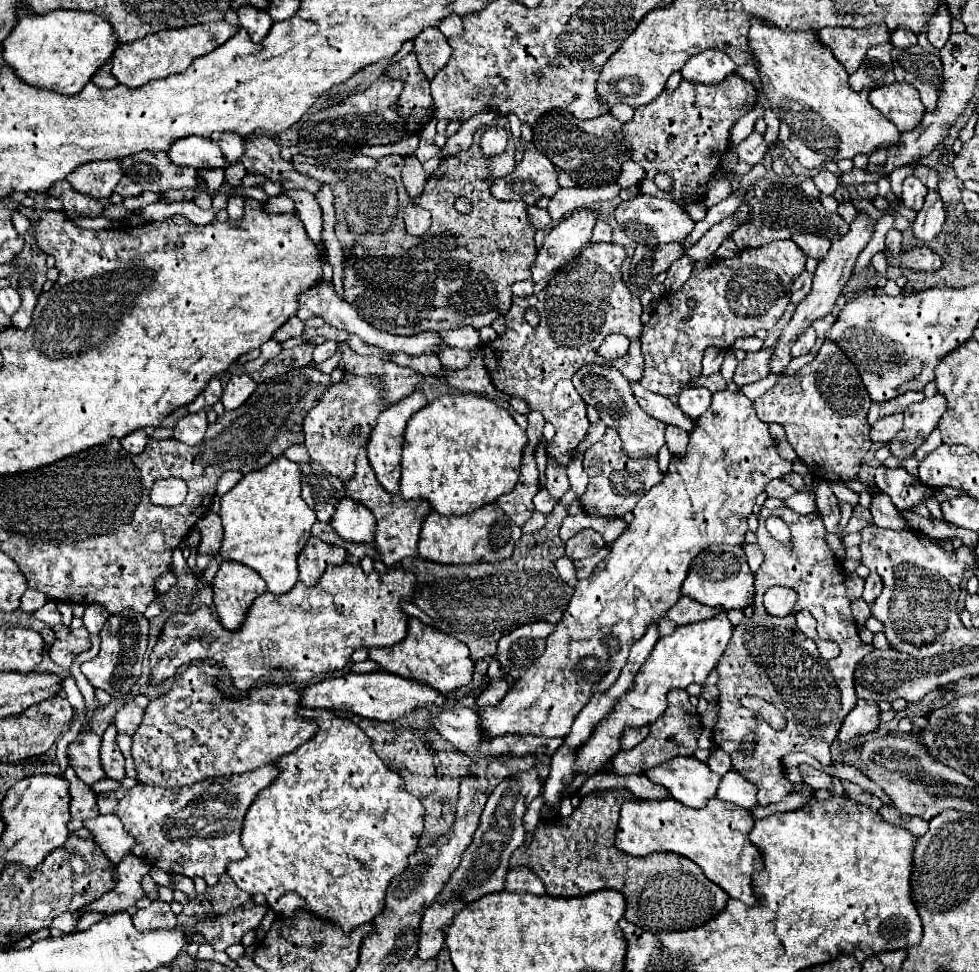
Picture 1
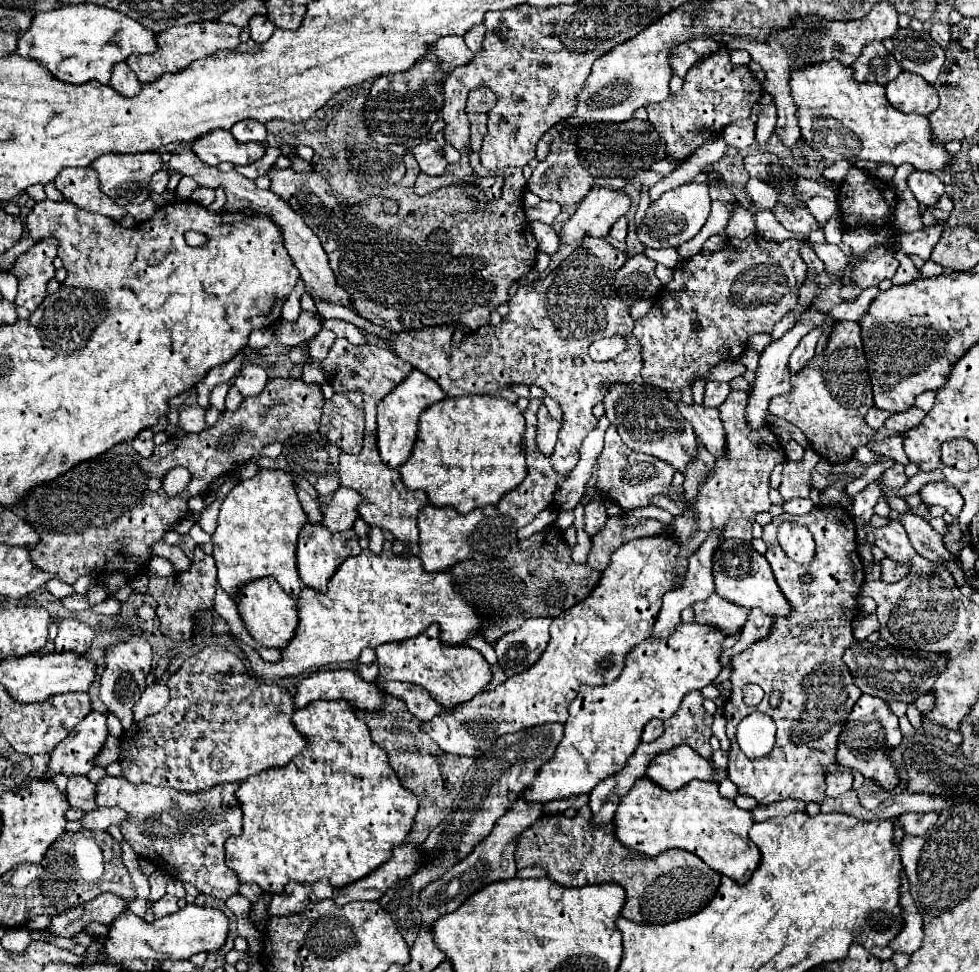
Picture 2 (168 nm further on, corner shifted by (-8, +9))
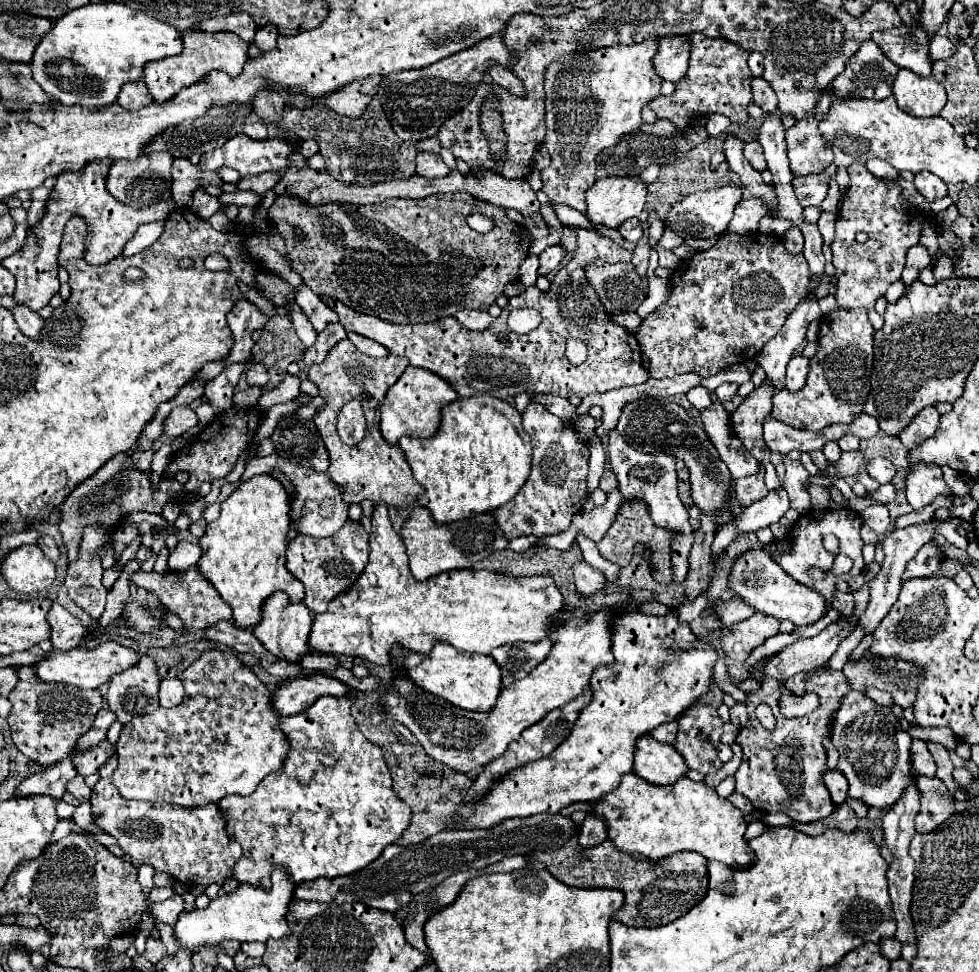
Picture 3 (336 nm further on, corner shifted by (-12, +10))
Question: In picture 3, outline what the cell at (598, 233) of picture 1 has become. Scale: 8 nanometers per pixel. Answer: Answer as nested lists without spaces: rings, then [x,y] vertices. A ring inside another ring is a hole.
[[[629,219],[625,221],[621,227],[619,227],[619,233],[627,239],[627,241],[633,241],[637,243],[643,235],[643,229],[641,229],[641,221],[639,219]]]

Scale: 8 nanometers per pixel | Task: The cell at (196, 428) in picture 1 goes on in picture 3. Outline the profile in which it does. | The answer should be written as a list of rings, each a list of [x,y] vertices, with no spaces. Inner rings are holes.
[[[175,407],[171,411],[171,415],[163,421],[163,433],[171,439],[183,435],[185,431],[189,431],[191,427],[197,425],[197,415],[195,411],[191,411],[189,407]]]

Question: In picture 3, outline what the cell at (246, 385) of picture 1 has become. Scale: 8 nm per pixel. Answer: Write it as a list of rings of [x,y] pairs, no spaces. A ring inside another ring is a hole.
[[[253,365],[247,369],[247,383],[249,385],[257,385],[257,387],[265,387],[267,381],[269,381],[269,375],[267,375],[267,369],[263,365]]]

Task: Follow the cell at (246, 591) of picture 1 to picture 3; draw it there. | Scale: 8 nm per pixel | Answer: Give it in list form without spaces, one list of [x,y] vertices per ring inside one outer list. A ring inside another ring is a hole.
[[[277,591],[275,595],[271,595],[271,599],[267,599],[267,607],[263,607],[263,619],[259,627],[253,629],[253,633],[265,645],[265,649],[277,655],[279,659],[299,663],[303,655],[313,653],[309,647],[311,625],[313,625],[313,615],[305,607],[305,603],[295,603],[295,605],[287,603],[287,595],[283,595],[283,591]]]

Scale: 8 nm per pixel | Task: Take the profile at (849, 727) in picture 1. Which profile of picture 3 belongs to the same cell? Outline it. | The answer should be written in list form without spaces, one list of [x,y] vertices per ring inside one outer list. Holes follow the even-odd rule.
[[[849,691],[841,699],[841,707],[831,717],[831,743],[839,751],[837,769],[849,781],[847,797],[859,799],[867,807],[891,807],[911,781],[911,735],[899,725],[899,719],[889,707],[877,705],[861,691]]]

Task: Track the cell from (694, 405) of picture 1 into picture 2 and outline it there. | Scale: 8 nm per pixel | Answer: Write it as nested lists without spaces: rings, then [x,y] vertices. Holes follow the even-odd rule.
[[[709,380],[707,386],[705,386],[705,398],[703,398],[703,406],[707,408],[717,408],[725,402],[727,394],[731,392],[729,384],[727,382],[715,382],[715,380]]]

